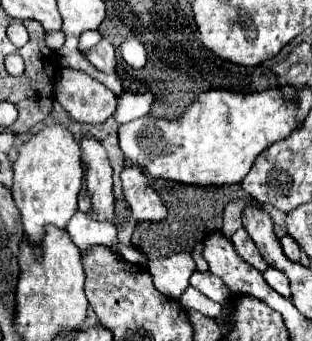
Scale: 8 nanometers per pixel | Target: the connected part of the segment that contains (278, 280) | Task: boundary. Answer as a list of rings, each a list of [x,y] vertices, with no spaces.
[[[268,267],[268,269],[264,271],[264,279],[266,279],[266,283],[268,283],[274,291],[278,291],[282,297],[290,297],[288,281],[286,281],[286,277],[284,277],[280,271],[276,271],[276,269]]]

